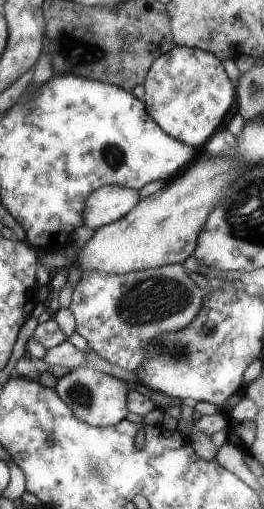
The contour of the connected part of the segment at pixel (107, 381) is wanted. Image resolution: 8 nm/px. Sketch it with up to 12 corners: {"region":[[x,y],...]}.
{"region":[[76,369],[53,389],[80,421],[126,420],[130,383]]}

